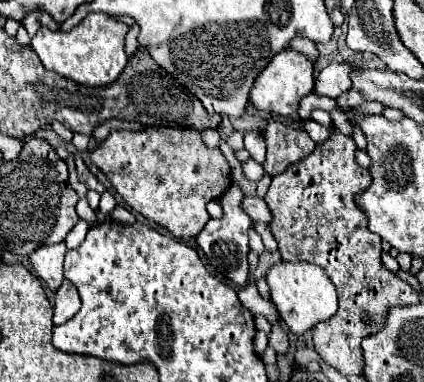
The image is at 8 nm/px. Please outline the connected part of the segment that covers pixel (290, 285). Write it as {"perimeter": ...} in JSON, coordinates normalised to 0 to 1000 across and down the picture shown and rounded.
{"perimeter":[[[663,683],[630,709],[630,741],[639,757],[639,788],[653,798],[658,830],[672,840],[677,861],[715,877],[757,840],[776,840],[795,819],[795,767],[790,746],[776,736],[767,709],[738,688],[677,688]]]}

